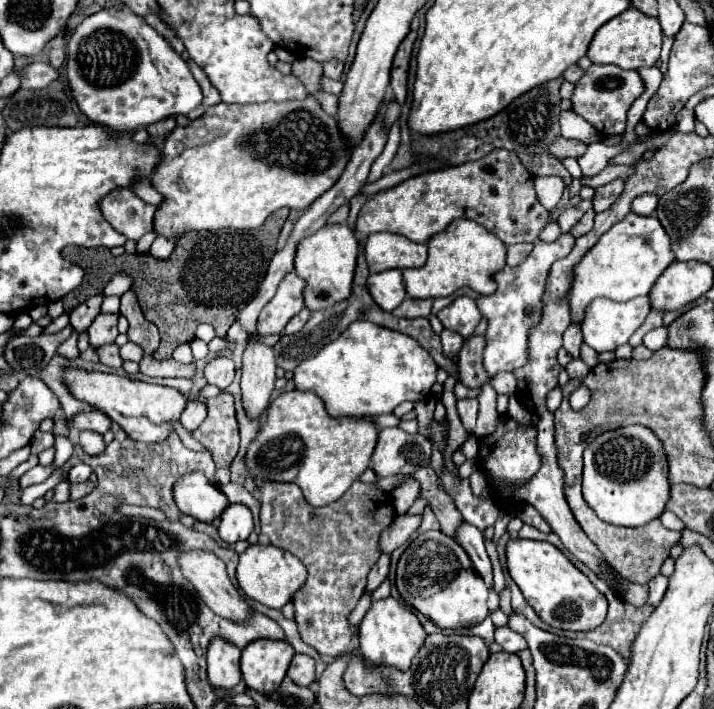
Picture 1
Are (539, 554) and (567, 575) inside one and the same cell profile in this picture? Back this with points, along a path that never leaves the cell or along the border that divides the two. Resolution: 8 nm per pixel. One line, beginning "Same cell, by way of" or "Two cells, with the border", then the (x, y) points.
Same cell, by way of (539, 556)

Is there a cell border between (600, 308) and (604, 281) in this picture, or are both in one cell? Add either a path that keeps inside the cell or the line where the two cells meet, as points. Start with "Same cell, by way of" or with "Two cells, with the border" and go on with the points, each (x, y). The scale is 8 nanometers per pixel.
Two cells, with the border (580, 324), (584, 319), (585, 309), (589, 306), (589, 303), (593, 302), (593, 299), (609, 298), (618, 302), (625, 302), (640, 296), (650, 296)

